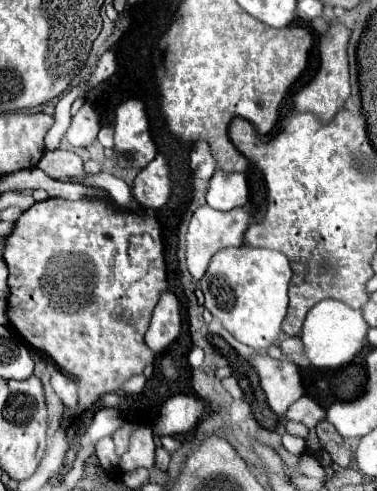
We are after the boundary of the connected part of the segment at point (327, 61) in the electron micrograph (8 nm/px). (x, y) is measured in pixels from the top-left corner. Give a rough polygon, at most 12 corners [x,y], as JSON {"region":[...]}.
{"region":[[349,29],[319,41],[321,67],[295,97],[299,113],[329,123],[349,97]]}

